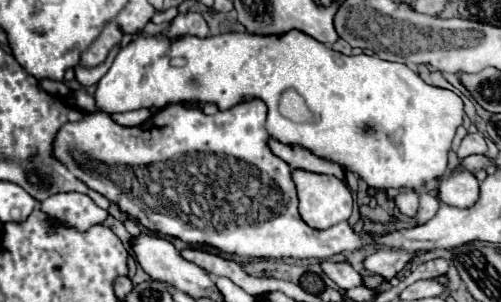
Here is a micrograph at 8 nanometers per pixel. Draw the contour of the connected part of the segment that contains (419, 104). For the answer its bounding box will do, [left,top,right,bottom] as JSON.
[96,31,464,223]

